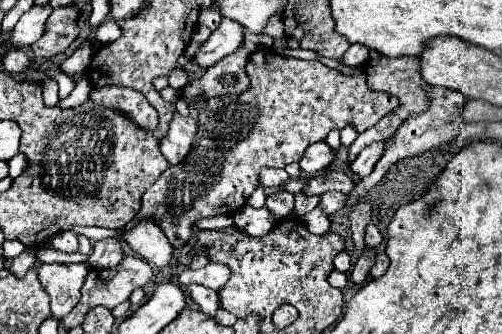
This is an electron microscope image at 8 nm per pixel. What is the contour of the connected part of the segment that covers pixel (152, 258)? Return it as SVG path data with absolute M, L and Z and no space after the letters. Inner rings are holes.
M144 221L136 225L132 231L124 231L124 239L134 249L136 255L146 257L146 261L156 265L158 269L164 269L170 265L174 247L170 245L162 229L152 221Z

